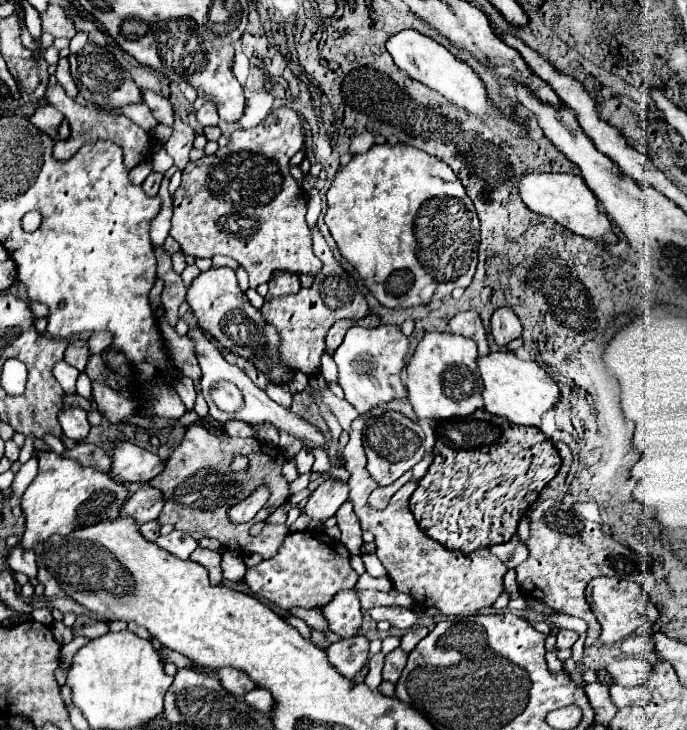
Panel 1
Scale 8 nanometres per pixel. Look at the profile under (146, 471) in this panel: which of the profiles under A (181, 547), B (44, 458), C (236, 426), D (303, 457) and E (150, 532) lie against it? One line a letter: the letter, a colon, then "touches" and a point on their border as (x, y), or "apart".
A: apart
B: touches (114, 479)
C: apart
D: apart
E: apart

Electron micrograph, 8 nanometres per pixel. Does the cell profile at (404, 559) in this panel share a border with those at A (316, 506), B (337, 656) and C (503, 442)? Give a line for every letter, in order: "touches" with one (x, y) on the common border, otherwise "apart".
A: touches (349, 491)
B: apart
C: touches (432, 537)

